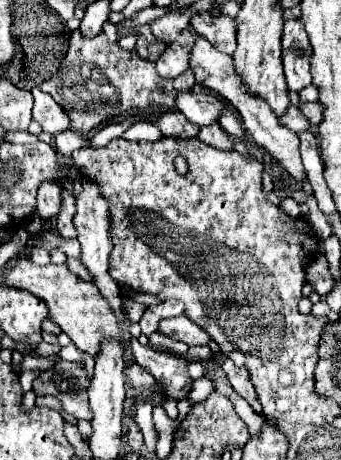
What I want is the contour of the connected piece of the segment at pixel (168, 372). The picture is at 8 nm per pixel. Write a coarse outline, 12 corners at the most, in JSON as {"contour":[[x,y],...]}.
{"contour":[[143,347],[131,353],[157,379],[165,395],[183,399],[189,391],[187,359]]}

